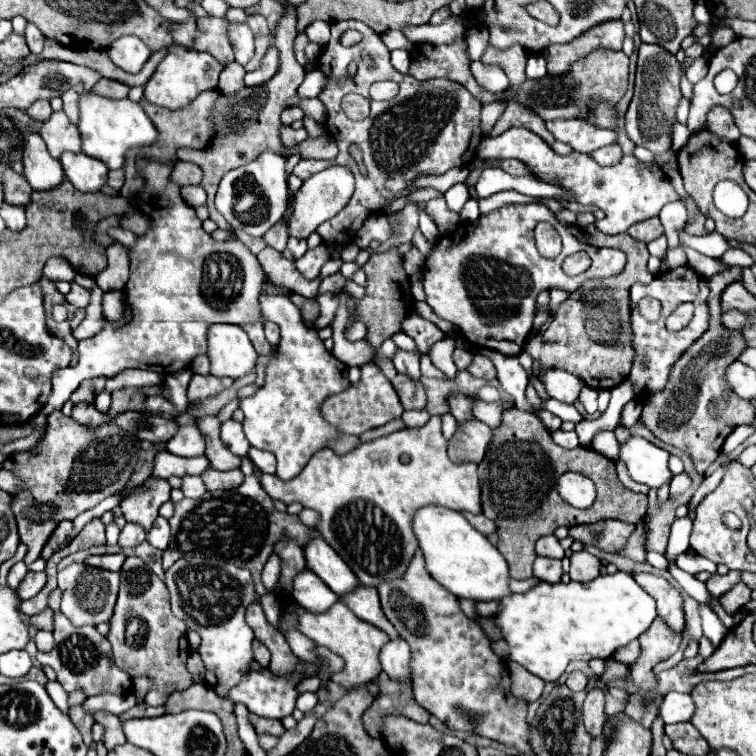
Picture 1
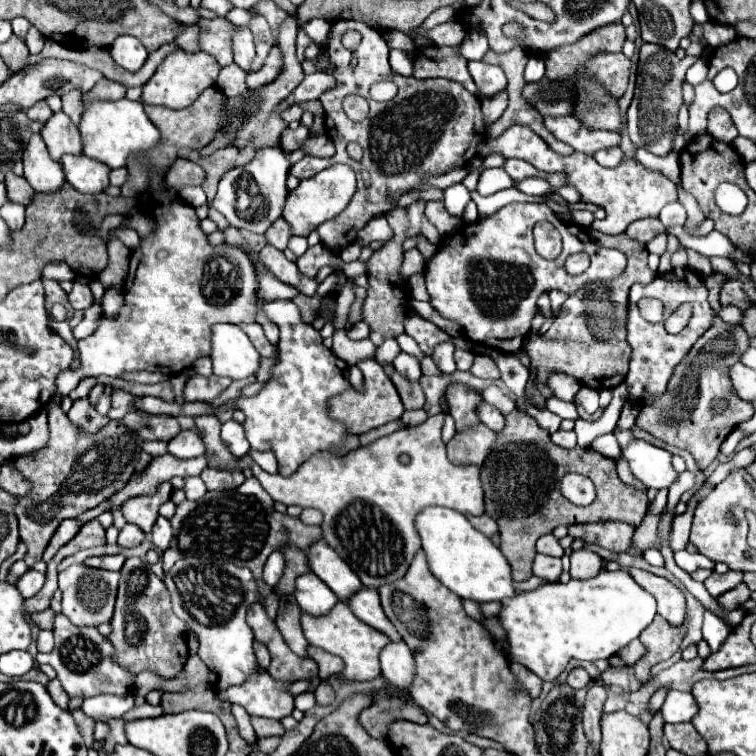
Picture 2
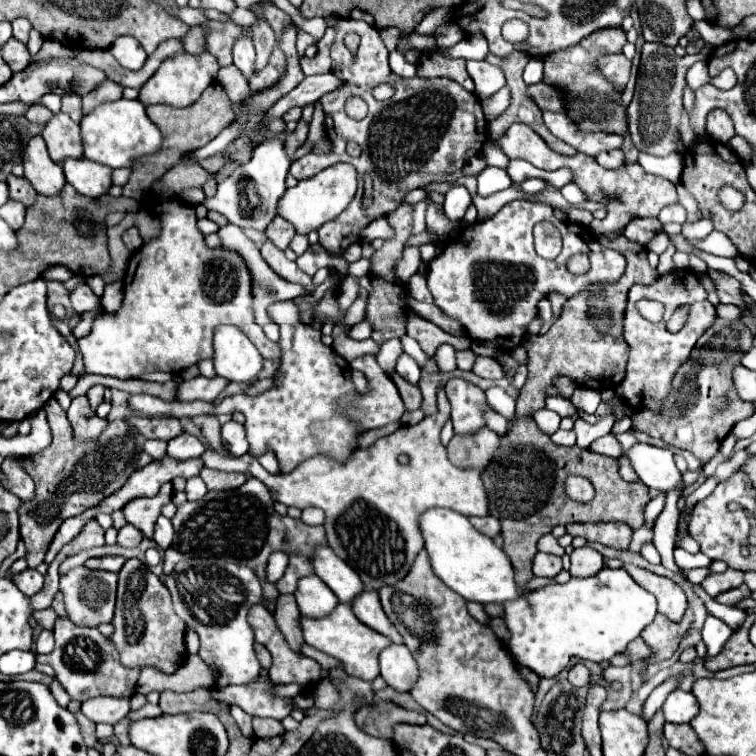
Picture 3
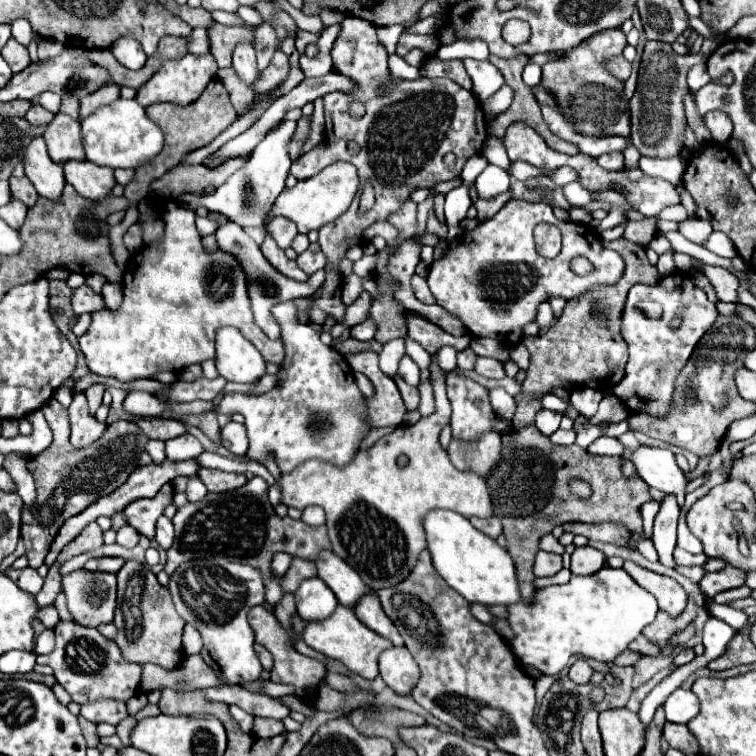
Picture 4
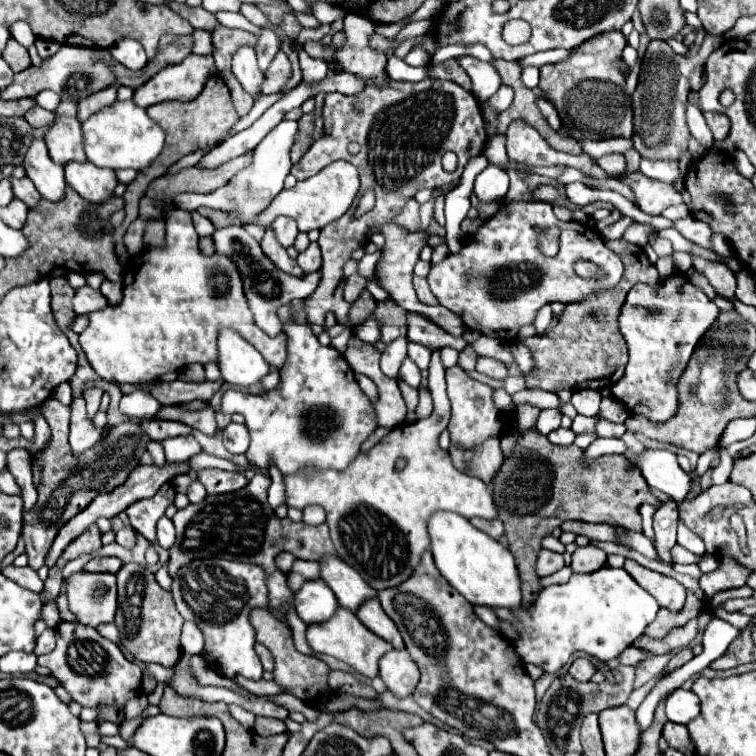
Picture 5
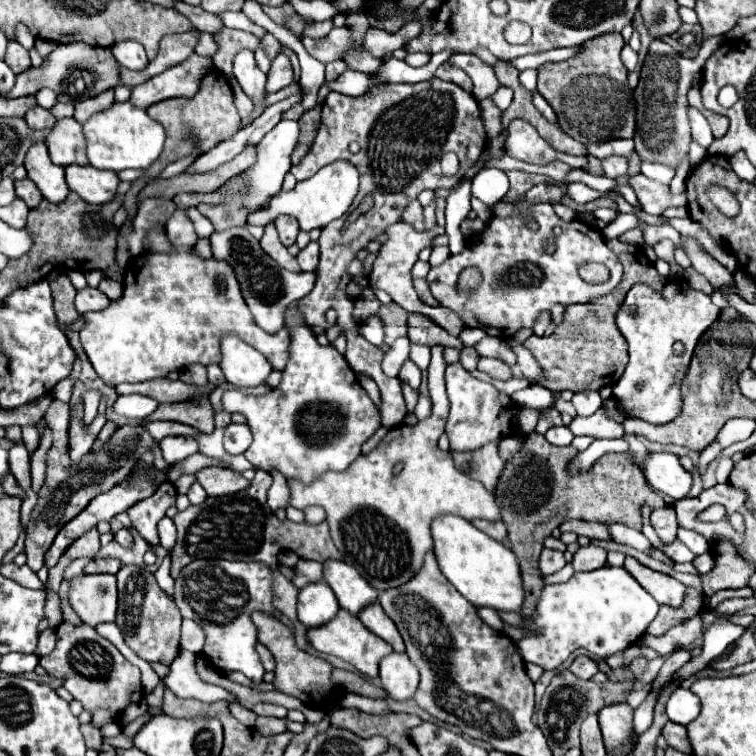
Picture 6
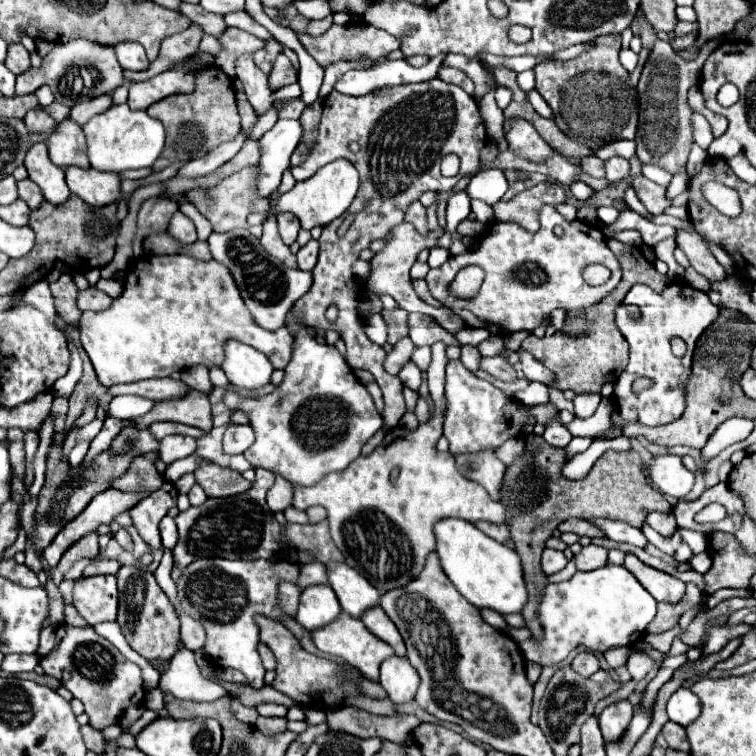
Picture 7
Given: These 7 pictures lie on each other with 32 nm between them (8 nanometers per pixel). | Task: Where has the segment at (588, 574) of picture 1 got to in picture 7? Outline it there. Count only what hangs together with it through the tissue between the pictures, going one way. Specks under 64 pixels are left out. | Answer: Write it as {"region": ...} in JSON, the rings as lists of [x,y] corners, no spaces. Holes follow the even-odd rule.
{"region":[[[590,544],[582,548],[582,552],[576,556],[576,568],[578,570],[598,570],[608,562],[608,550],[596,544]]]}

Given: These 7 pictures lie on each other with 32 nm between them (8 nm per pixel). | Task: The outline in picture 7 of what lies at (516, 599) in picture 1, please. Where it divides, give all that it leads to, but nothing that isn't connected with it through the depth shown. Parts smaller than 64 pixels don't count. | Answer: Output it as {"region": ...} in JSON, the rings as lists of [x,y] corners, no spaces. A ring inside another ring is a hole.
{"region":[[[606,564],[592,572],[576,572],[566,582],[548,584],[544,600],[540,602],[544,640],[540,644],[526,640],[520,644],[520,650],[528,662],[546,666],[562,662],[578,644],[584,644],[590,652],[606,652],[614,646],[632,646],[642,638],[654,616],[656,600],[638,584],[636,576],[624,566]]]}

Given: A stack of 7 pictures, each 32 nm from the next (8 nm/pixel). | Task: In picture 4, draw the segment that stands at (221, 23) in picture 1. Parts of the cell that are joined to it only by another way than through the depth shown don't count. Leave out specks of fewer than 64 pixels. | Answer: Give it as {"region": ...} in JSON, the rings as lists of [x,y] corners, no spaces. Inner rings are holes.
{"region":[[[214,24],[208,28],[210,36],[210,52],[218,62],[218,68],[230,68],[232,62],[232,52],[240,42],[254,42],[254,34],[248,32],[246,28],[236,28],[236,26],[222,26]]]}

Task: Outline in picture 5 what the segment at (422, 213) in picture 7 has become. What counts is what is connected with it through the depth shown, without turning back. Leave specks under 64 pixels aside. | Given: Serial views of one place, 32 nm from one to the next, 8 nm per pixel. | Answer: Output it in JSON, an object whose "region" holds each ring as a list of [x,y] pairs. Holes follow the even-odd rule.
{"region":[[[408,200],[408,204],[400,212],[400,216],[396,216],[394,222],[404,224],[406,228],[412,228],[412,230],[416,230],[416,228],[420,230],[420,204],[416,200]]]}

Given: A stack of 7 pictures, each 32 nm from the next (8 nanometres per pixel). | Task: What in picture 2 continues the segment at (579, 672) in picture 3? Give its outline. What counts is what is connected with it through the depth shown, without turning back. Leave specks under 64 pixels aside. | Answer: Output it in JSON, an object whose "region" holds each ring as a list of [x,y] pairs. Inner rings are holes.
{"region":[[[574,668],[574,670],[570,670],[570,674],[568,674],[568,680],[566,680],[572,688],[584,688],[584,686],[588,686],[590,684],[590,676],[588,676],[588,672],[584,670],[584,668]]]}

